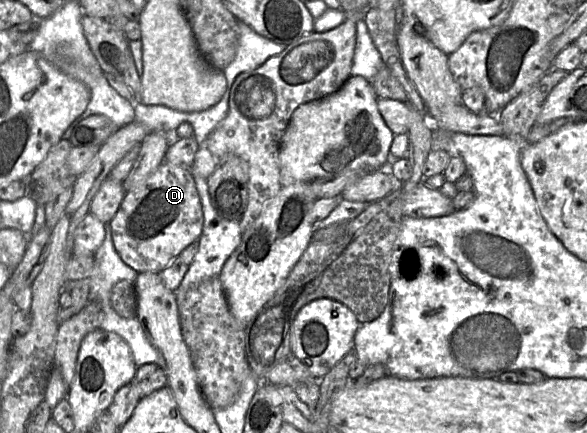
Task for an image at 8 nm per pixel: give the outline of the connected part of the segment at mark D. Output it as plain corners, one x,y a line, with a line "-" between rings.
164,161
135,189
126,192
110,222
114,247
137,273
159,273
191,243
198,241
204,216
191,170

